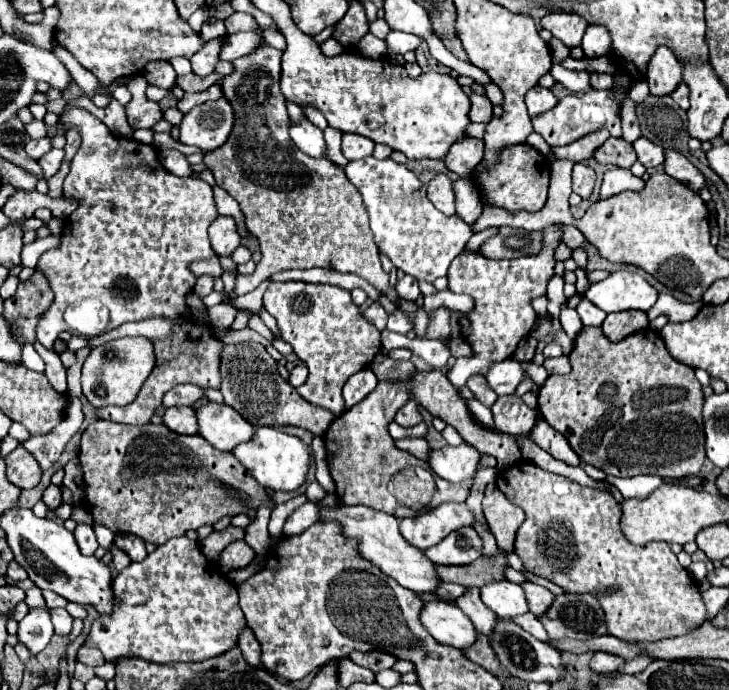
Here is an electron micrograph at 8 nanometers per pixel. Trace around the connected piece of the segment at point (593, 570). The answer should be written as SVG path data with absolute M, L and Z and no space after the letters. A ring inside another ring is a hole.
M520 460L518 464L500 470L496 486L512 504L520 506L526 512L526 520L518 528L514 544L516 554L522 558L526 570L558 584L566 592L594 594L606 612L608 632L612 636L624 642L656 642L682 636L684 632L690 632L704 622L706 608L694 578L678 564L676 554L666 542L648 542L646 546L634 546L626 540L620 528L620 504L610 492L584 488L578 482L546 472L528 460ZM608 586L618 586L618 592L612 596L600 594Z

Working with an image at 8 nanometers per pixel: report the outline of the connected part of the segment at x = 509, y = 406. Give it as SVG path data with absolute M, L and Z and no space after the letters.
M500 396L492 406L492 414L496 430L522 436L534 428L538 410L528 408L520 396Z

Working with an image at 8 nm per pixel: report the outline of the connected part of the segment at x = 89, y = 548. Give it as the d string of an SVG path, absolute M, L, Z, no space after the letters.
M78 524L76 530L74 530L74 536L76 536L76 542L78 542L82 554L92 556L92 554L96 552L98 542L96 542L96 534L94 534L92 526L88 526L88 524Z

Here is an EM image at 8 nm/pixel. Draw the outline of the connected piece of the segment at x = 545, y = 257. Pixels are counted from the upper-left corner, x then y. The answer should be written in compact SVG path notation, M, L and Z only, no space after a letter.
M558 226L544 228L542 236L544 248L536 256L522 256L516 260L488 260L478 252L462 252L460 256L456 256L456 260L452 260L446 274L448 290L464 292L474 300L474 308L466 314L470 320L466 342L472 348L472 356L456 358L456 364L446 374L456 388L462 388L474 374L486 376L488 368L496 360L510 358L520 340L530 334L538 318L532 308L532 300L546 294L546 284L554 276L556 244L562 242L562 232Z

